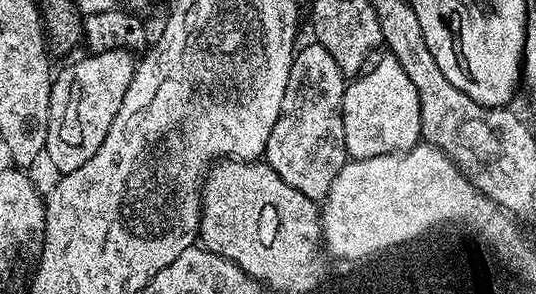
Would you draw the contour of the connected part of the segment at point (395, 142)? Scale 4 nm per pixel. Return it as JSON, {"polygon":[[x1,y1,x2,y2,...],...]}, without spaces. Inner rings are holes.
{"polygon":[[392,53,382,56,376,56,343,91,343,145,351,159,403,153,421,141,417,89]]}

